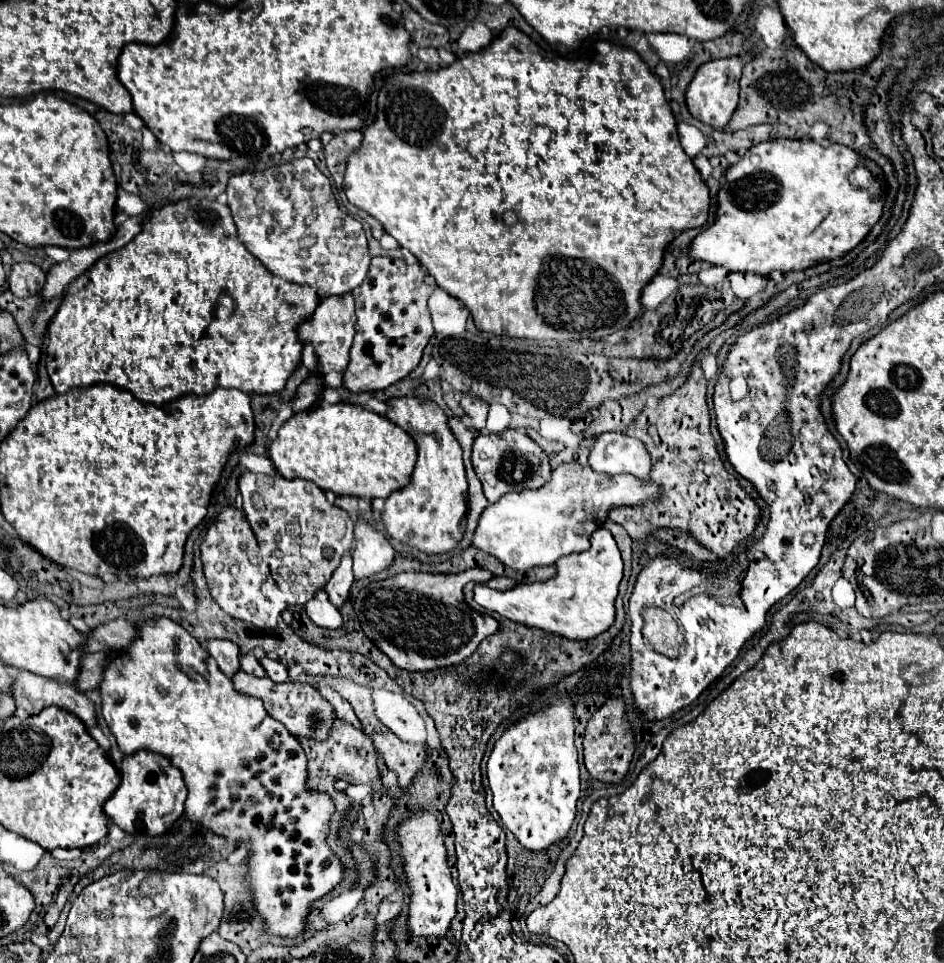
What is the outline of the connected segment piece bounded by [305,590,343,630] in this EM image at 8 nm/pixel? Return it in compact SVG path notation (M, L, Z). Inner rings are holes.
M319 590L315 594L313 600L307 602L305 606L309 618L317 624L317 626L323 626L323 628L331 628L331 630L339 630L343 626L343 618L339 614L339 610L329 602L327 594L323 590Z

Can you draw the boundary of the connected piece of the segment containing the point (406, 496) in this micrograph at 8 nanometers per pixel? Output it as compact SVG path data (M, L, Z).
M405 396L389 400L389 406L393 410L387 418L401 426L417 442L419 456L411 484L393 492L385 500L385 530L389 536L425 554L451 552L463 538L461 522L467 514L467 500L463 496L463 492L467 492L467 480L461 460L461 446L451 434L443 410L435 402L423 396Z

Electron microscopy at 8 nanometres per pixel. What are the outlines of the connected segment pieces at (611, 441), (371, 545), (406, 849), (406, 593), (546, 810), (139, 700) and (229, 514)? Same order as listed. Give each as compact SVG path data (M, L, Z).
M605 432L591 448L589 466L609 476L633 474L637 478L649 478L651 456L647 456L641 440L621 432Z
M359 520L355 524L355 546L351 556L355 580L363 580L391 568L395 560L395 550L381 532Z
M411 814L409 820L399 824L399 842L401 842L401 858L405 862L405 874L411 886L411 902L409 902L409 928L411 934L429 936L429 938L445 938L451 920L457 914L457 888L451 882L451 870L447 866L447 850L443 844L443 836L439 832L439 824L433 814Z
M471 568L459 574L403 572L367 584L359 592L353 610L361 620L363 632L391 658L395 666L409 672L435 670L459 664L475 652L483 638L497 632L499 622L489 614L473 610L463 598L467 582L487 584L491 578L495 576L483 568Z
M555 695L555 704L551 708L531 714L505 730L505 734L495 742L487 762L487 776L497 814L505 828L533 852L547 850L563 840L573 824L571 772L577 772L577 800L581 793L574 744L574 715L575 705L571 698Z
M169 618L145 620L137 626L141 636L127 652L115 654L99 686L101 712L117 738L119 750L125 756L149 750L169 758L171 764L181 770L189 792L185 802L187 820L217 836L247 844L249 854L243 884L249 890L255 912L271 936L297 940L307 928L313 902L327 896L345 878L341 860L327 844L335 802L327 792L307 786L307 756L297 738L269 716L259 698L237 692L231 678L219 672L209 652L203 650L185 628Z
M227 508L217 516L217 522L207 530L207 536L201 544L201 558L203 558L203 566L205 566L203 572L207 578L211 596L227 614L241 618L245 622L251 622L257 628L275 628L277 626L279 616L287 608L287 604L281 600L281 590L275 584L275 580L271 576L267 576L267 572L269 572L267 564L263 562L257 538L251 532L251 526L243 512L239 512L237 508Z

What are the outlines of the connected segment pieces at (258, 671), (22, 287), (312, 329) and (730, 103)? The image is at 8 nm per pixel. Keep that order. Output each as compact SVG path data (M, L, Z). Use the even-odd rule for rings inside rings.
M249 652L249 654L243 654L243 656L241 656L241 670L243 670L243 672L247 672L247 674L265 676L263 666L259 664L259 660L255 658L255 654L253 654L253 652Z
M21 262L21 264L13 264L11 274L9 274L9 290L19 296L19 298L27 298L27 296L35 296L41 292L45 284L45 272L31 264L31 262Z
M343 294L343 296L329 296L325 298L311 320L307 320L305 324L299 326L299 338L305 344L313 344L315 352L319 356L319 364L323 374L327 372L345 372L347 364L349 364L349 350L351 350L351 342L353 342L353 324L355 324L355 304L353 304L353 296L351 294Z
M735 56L735 58L725 58L725 60L711 60L711 62L705 62L703 66L699 66L693 82L689 84L689 88L685 92L687 108L693 118L697 118L713 128L727 126L727 122L731 120L731 116L737 108L737 102L739 102L739 76L741 76L743 64L745 64L743 58Z

